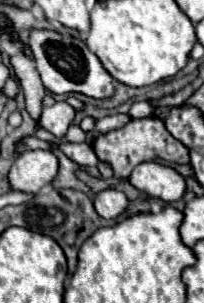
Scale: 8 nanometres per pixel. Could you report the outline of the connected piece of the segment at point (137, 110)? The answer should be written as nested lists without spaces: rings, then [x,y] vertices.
[[[134,102],[128,114],[130,118],[150,118],[154,114],[154,108],[148,102]]]

